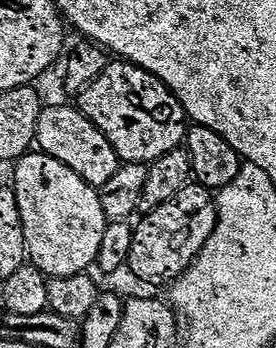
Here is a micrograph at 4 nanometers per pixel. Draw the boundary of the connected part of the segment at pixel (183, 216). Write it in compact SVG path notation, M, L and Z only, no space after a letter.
M191 183L172 201L147 212L133 228L132 245L127 268L140 281L150 285L171 284L194 263L208 237L218 223L218 206L215 194L206 187Z

